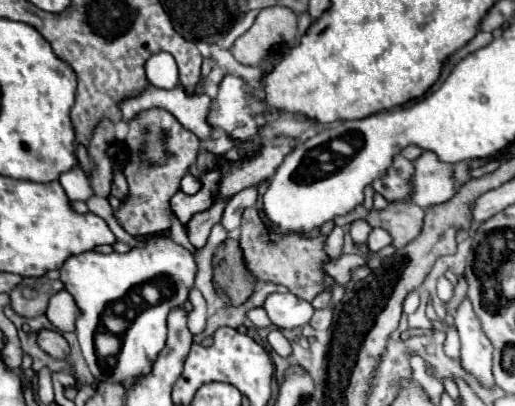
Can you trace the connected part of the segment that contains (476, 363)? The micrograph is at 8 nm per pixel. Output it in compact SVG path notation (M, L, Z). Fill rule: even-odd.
M463 299L455 313L455 327L461 339L461 367L471 373L485 389L493 389L493 375L491 375L491 353L493 347L481 325L477 323L477 315L469 307L469 299Z

